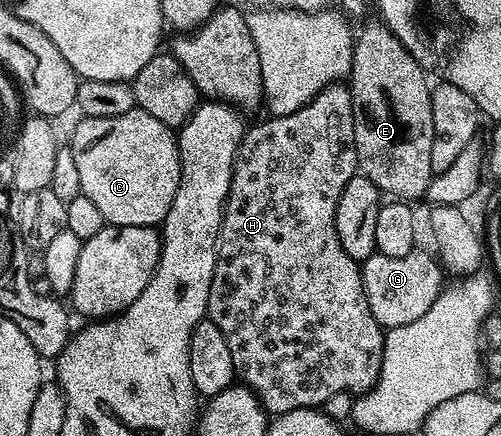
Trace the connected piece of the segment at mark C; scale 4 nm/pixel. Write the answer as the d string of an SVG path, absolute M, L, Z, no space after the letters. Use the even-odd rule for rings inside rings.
M139 109L122 113L122 117L84 117L72 131L70 146L78 177L82 177L81 195L90 197L101 211L105 224L114 227L156 227L163 224L166 213L178 193L180 180L180 144L173 128L162 125L158 117Z

